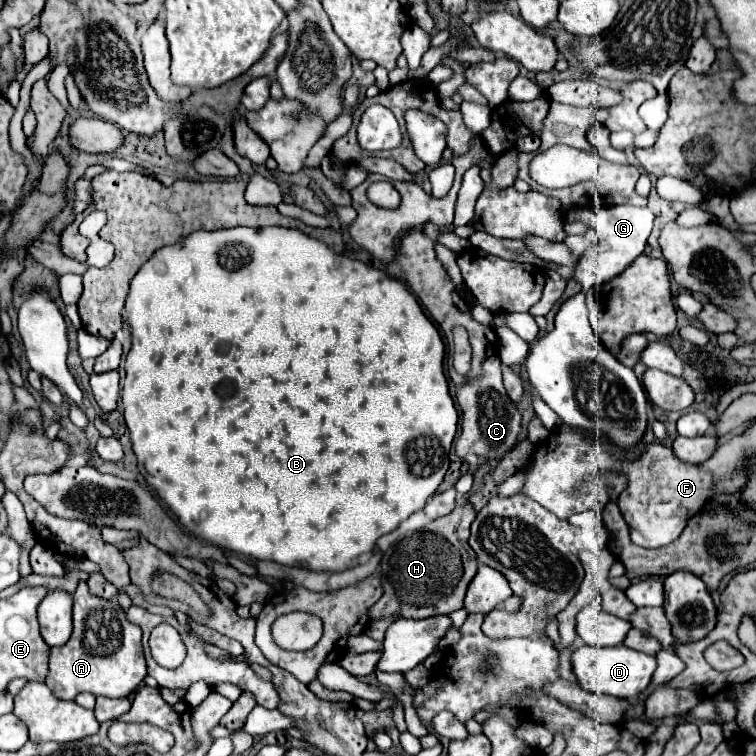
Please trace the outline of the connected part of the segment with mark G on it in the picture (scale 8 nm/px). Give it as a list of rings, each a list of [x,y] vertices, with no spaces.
[[[592,205],[590,207],[578,207],[566,213],[564,223],[583,222],[592,227],[598,235],[598,241],[590,247],[590,251],[580,259],[580,263],[574,267],[572,279],[582,283],[584,291],[590,291],[590,287],[610,281],[612,277],[620,275],[628,263],[632,263],[638,255],[642,255],[646,247],[646,237],[652,231],[654,215],[648,207],[630,207],[630,205]]]

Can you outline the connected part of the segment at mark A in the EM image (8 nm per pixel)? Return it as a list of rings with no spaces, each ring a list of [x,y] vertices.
[[[86,581],[78,583],[78,589],[74,591],[74,633],[70,641],[62,647],[54,647],[50,651],[50,673],[46,677],[46,685],[52,689],[52,693],[58,699],[72,701],[78,693],[92,693],[92,695],[102,695],[102,697],[128,697],[132,695],[142,679],[146,677],[146,659],[142,653],[142,633],[138,625],[128,623],[126,613],[114,603],[114,601],[104,601],[100,597],[94,597],[88,593]]]

